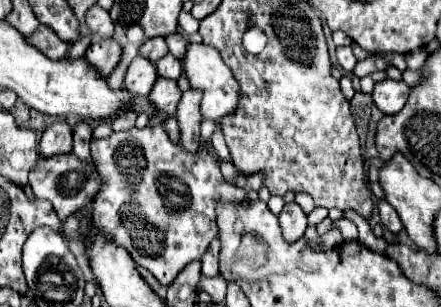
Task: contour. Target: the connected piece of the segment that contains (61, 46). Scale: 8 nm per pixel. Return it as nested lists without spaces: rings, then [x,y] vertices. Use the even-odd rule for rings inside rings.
[[[39,26],[39,30],[27,38],[33,46],[37,46],[43,54],[47,54],[53,60],[61,60],[67,56],[67,50],[71,48],[71,42],[63,42],[49,26]]]

